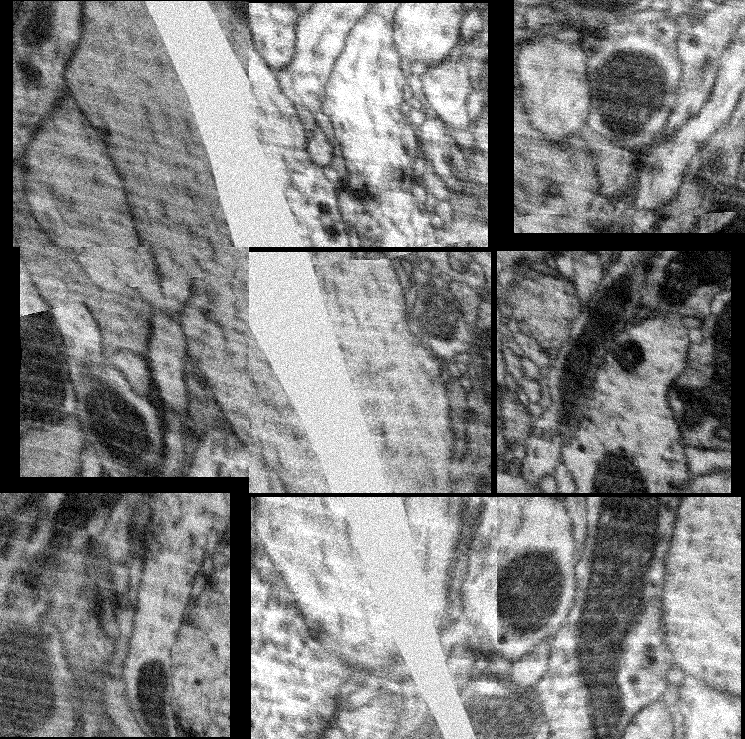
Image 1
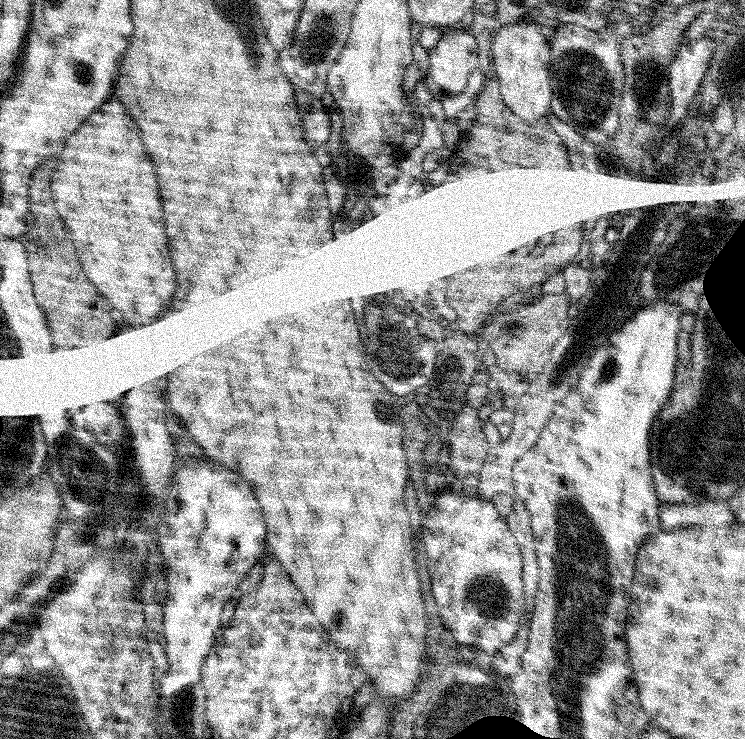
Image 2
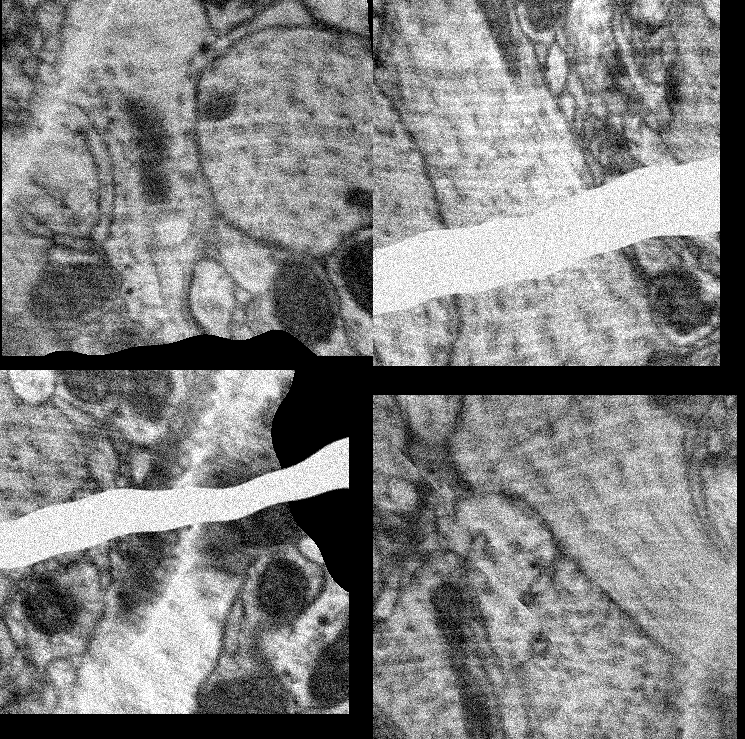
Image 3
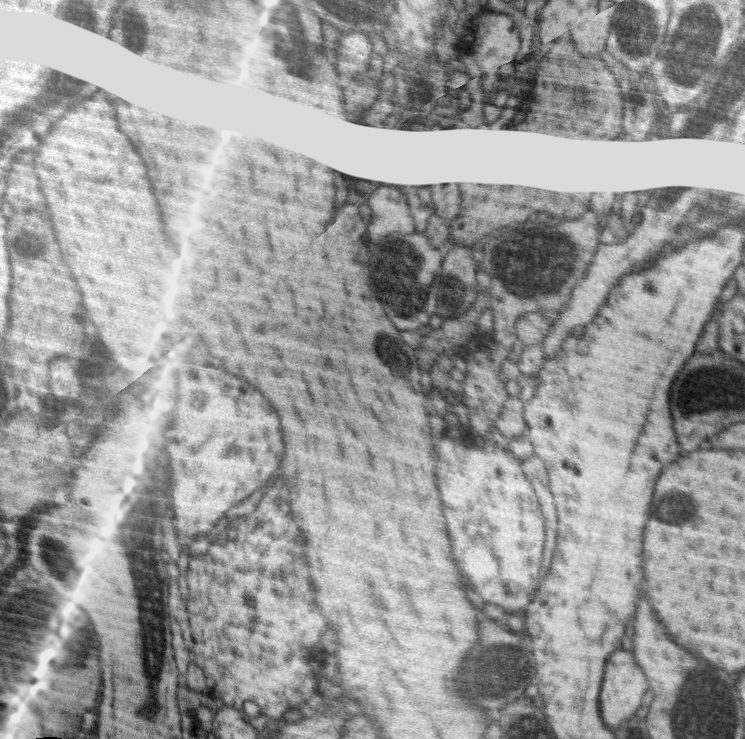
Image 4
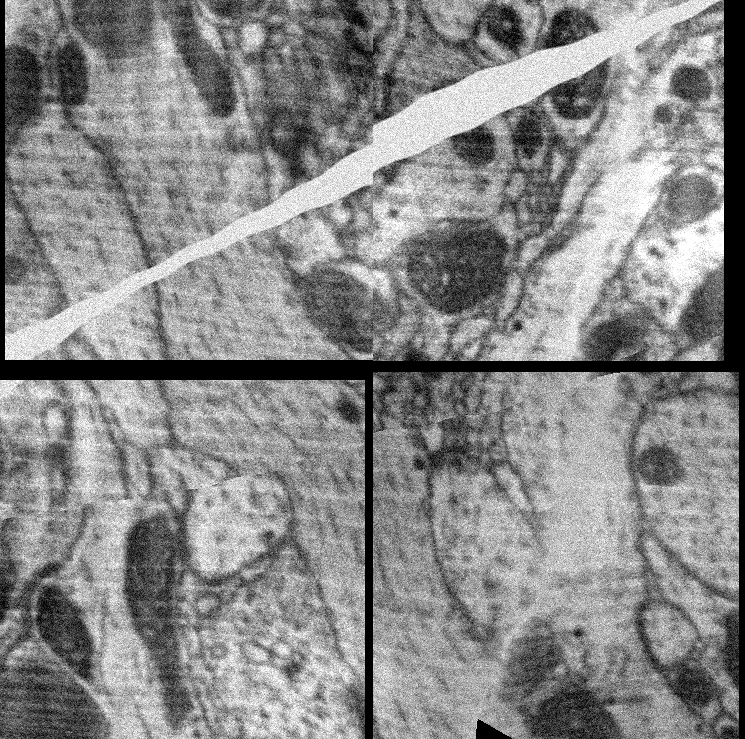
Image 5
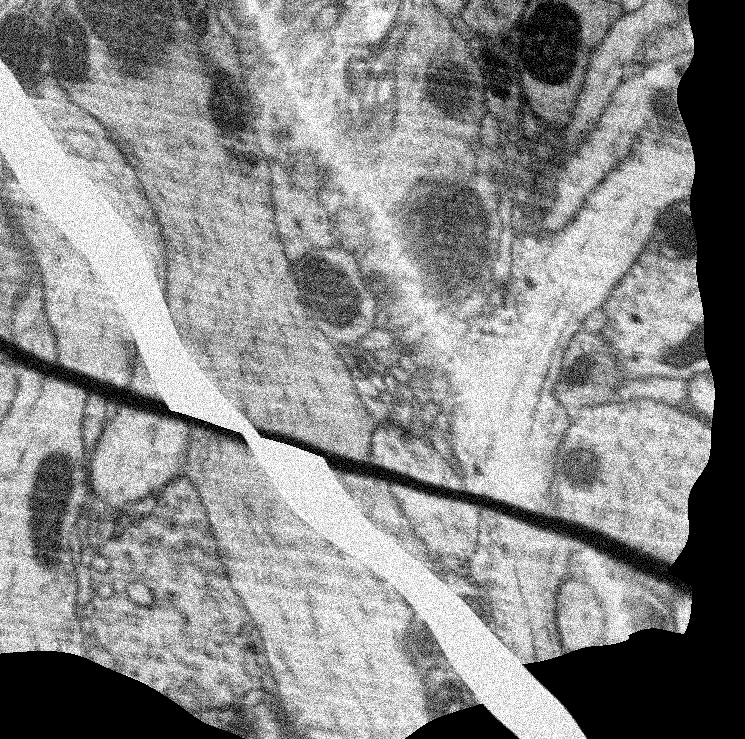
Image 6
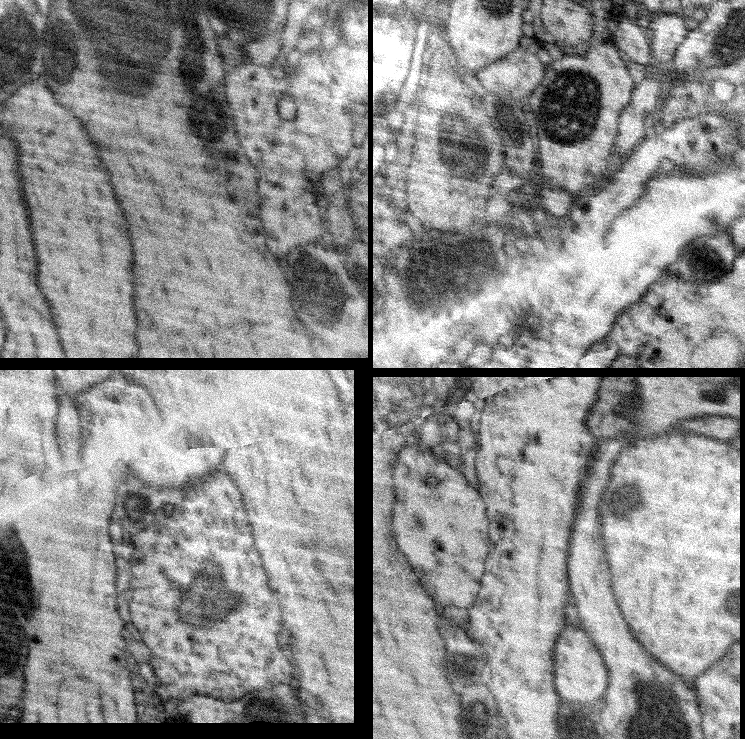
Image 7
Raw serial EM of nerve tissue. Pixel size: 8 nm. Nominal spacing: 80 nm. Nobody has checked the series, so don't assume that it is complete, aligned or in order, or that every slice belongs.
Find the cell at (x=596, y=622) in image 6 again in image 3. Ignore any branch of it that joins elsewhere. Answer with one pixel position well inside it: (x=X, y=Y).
(x=215, y=293)

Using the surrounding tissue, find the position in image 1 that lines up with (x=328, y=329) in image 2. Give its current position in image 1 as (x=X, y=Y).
(x=374, y=291)

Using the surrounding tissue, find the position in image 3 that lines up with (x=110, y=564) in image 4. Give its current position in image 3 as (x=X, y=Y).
(x=431, y=682)

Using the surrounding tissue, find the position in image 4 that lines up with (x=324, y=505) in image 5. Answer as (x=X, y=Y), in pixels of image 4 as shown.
(x=321, y=443)

